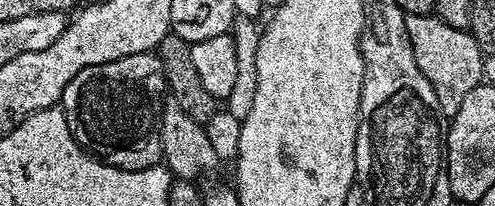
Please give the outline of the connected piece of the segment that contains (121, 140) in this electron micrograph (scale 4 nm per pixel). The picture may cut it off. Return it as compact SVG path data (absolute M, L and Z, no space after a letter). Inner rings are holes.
M154 52L114 57L109 63L85 67L73 75L63 92L62 115L69 123L69 131L75 142L91 156L119 169L146 169L160 164L163 156L159 142L159 119L165 104L166 89L163 63Z

